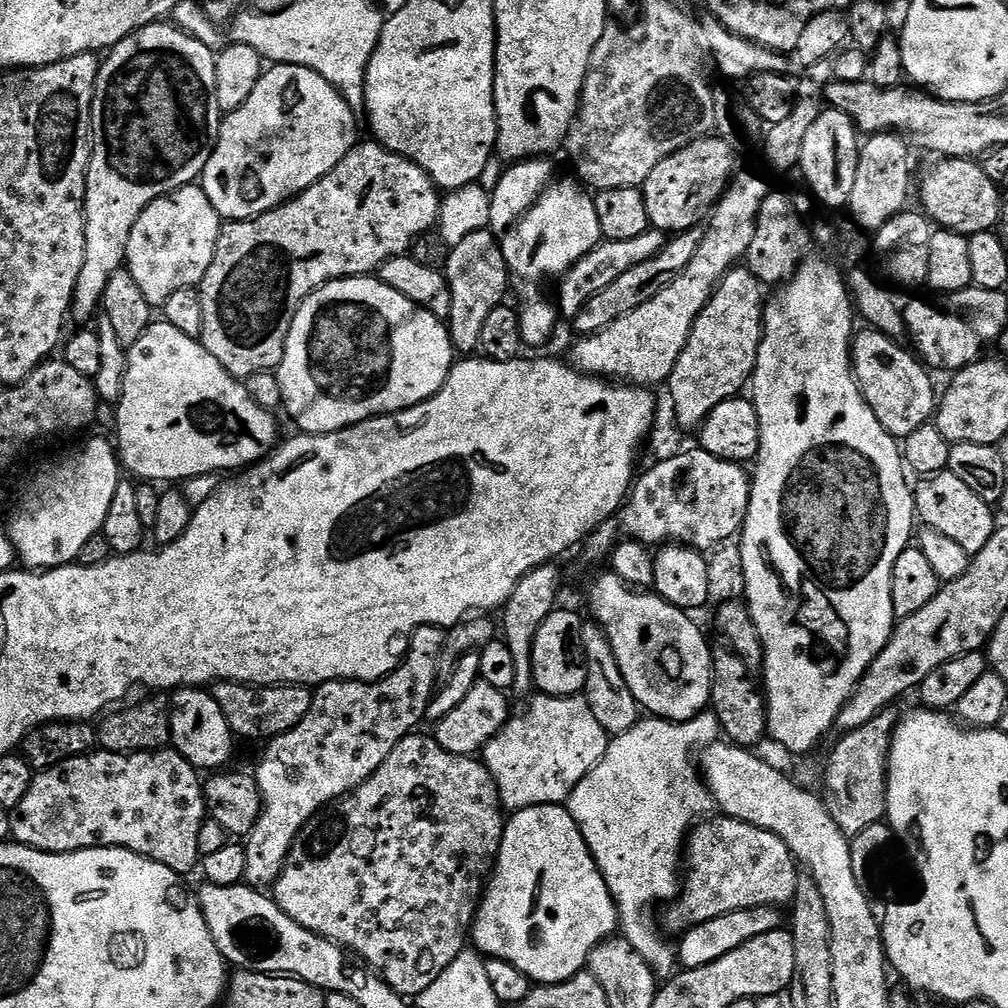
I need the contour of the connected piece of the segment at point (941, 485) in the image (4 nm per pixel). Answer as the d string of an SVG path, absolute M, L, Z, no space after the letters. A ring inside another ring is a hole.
M945 470L936 476L921 479L919 483L914 488L914 499L916 515L921 525L946 534L946 538L954 538L954 542L958 542L958 546L962 546L962 550L969 554L975 554L982 550L982 546L986 546L986 542L990 542L998 527L997 513L993 505L978 498L978 494L974 494L966 482L961 482L954 473Z

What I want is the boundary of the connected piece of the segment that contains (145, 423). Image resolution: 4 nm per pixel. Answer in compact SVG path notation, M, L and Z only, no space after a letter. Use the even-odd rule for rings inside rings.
M153 322L146 330L146 334L142 334L142 338L138 338L138 342L134 342L128 349L128 369L126 370L126 378L122 386L122 394L120 400L114 405L116 412L116 436L114 435L114 444L118 449L118 455L121 465L125 469L128 468L133 472L133 477L139 478L144 482L161 482L160 480L177 480L183 482L201 476L202 474L224 474L227 468L236 468L232 470L243 470L251 465L263 460L273 448L277 447L276 440L276 420L271 411L262 406L258 406L258 402L254 402L254 398L250 398L250 394L246 390L246 386L237 377L231 376L229 372L222 366L222 362L218 362L218 358L214 358L214 354L210 354L195 336L187 336L182 334L182 330L174 330L174 326L163 322Z

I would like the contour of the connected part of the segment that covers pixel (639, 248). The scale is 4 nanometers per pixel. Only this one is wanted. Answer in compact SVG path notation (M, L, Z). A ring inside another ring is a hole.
M650 226L642 234L638 234L638 238L626 238L626 242L604 240L597 244L594 250L590 250L590 254L583 256L569 272L564 273L559 281L559 284L561 283L560 300L558 299L559 315L575 318L582 310L582 306L586 306L586 302L590 302L590 298L594 298L594 294L606 290L606 286L610 286L610 282L614 282L614 279L622 278L622 274L626 274L626 270L634 270L634 266L638 266L638 262L646 262L650 258L654 258L654 254L662 251L665 243L665 233Z

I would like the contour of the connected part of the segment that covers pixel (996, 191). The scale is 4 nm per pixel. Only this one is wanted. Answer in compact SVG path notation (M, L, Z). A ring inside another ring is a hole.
M944 158L936 164L924 176L924 181L919 181L918 196L920 192L919 207L926 213L928 220L933 225L949 232L957 232L963 236L970 237L979 232L993 231L1000 222L1000 205L1002 203L1001 185L996 184L986 176L983 163L972 158Z

